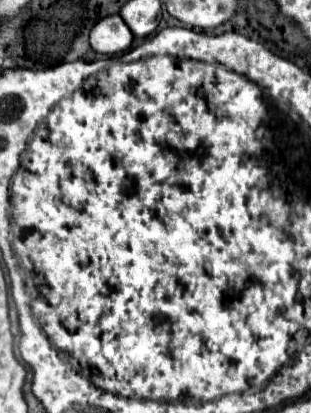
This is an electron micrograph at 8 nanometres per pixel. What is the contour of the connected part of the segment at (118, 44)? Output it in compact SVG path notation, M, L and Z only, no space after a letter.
M120 15L104 17L90 31L92 49L98 53L106 53L106 55L114 55L114 53L122 53L130 49L132 39L134 35L128 29L128 25L122 21Z

